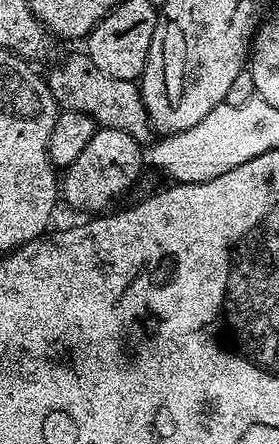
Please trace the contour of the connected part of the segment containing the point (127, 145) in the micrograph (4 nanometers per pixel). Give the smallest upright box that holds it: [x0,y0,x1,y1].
[62,128,145,215]

